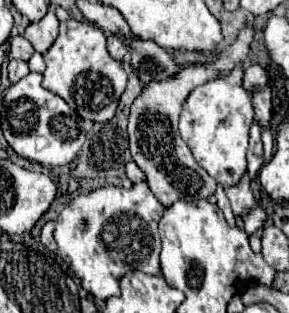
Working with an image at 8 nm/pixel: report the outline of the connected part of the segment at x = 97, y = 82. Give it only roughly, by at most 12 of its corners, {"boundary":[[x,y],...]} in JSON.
{"boundary":[[68,19],[42,87],[82,119],[108,121],[126,71],[104,31]]}

